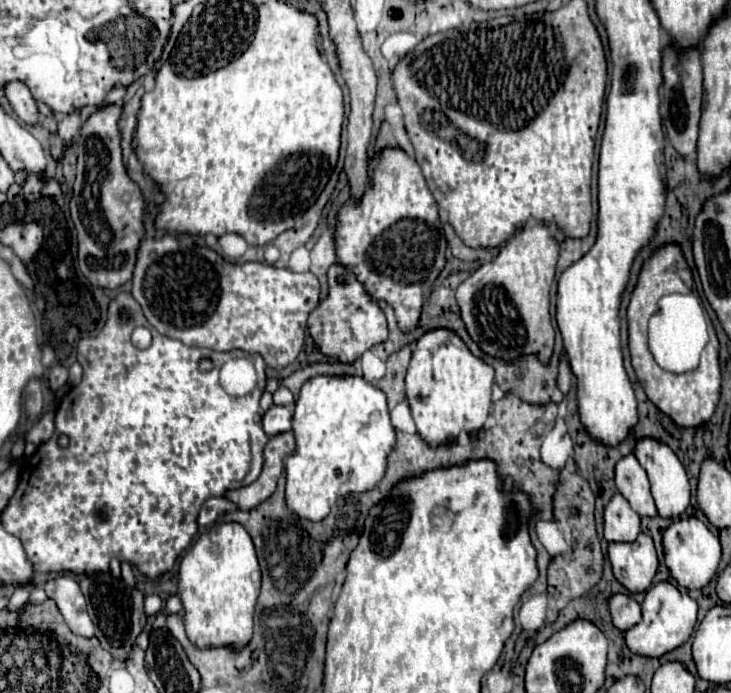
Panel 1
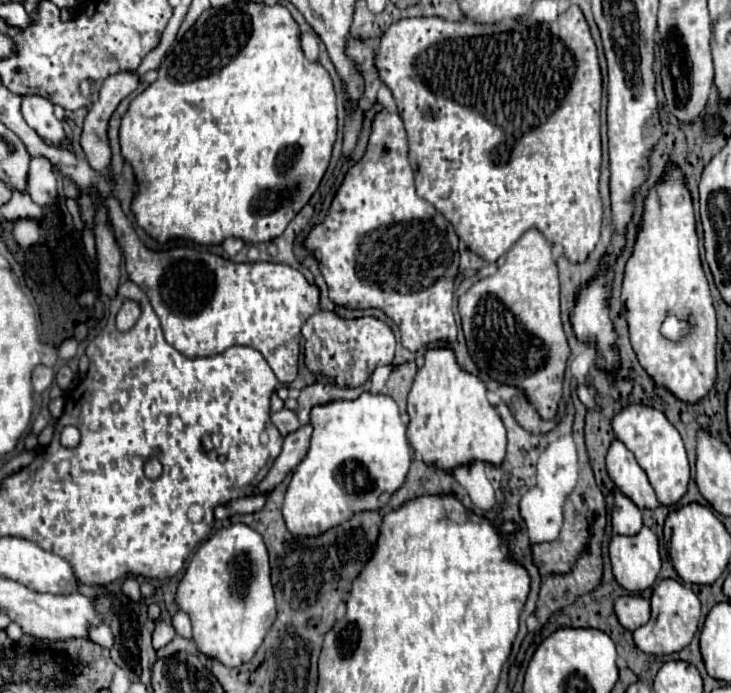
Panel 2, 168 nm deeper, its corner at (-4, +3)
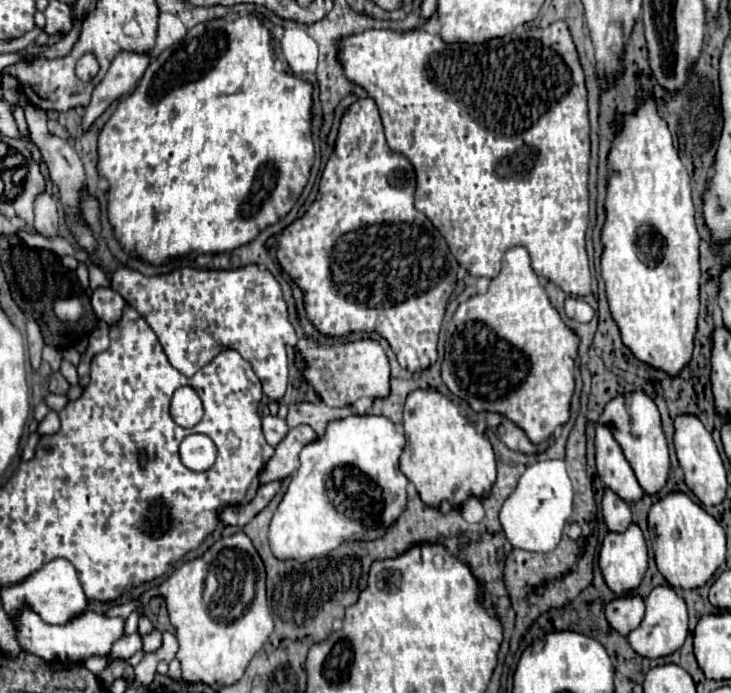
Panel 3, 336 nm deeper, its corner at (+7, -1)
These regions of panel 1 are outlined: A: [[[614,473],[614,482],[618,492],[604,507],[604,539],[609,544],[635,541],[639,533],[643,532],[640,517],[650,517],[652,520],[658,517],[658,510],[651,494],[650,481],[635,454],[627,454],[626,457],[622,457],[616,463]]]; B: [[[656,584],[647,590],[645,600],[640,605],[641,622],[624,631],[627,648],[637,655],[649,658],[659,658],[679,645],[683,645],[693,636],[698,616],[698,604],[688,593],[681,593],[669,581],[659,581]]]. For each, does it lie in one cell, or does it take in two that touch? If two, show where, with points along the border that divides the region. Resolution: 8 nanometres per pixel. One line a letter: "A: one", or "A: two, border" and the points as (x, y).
A: two, border (618, 491), (628, 504), (640, 516)
B: one

